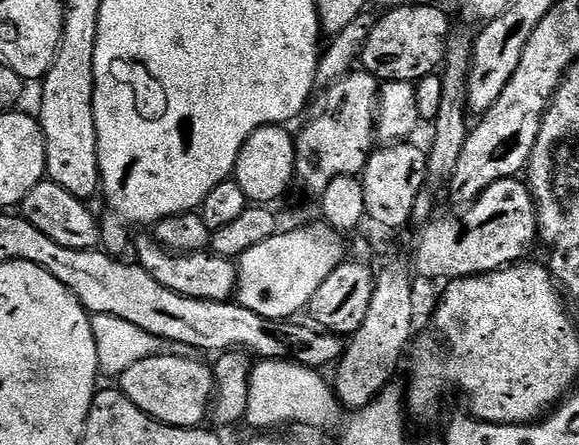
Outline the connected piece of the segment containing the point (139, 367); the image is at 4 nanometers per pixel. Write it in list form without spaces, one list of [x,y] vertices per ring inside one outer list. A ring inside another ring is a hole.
[[[188,354],[152,355],[131,365],[127,373],[119,376],[119,390],[143,413],[168,427],[197,429],[206,422],[213,402],[213,368],[207,362],[188,359]]]

